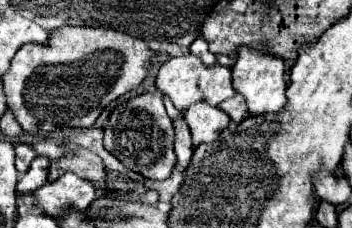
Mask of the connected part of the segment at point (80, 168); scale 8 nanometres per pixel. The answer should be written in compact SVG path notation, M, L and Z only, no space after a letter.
M73 145L73 155L65 155L61 159L51 161L49 181L55 181L59 175L63 175L67 171L71 171L83 179L89 179L89 181L101 181L107 175L103 161L95 153L91 153L83 147L77 147L77 145Z

